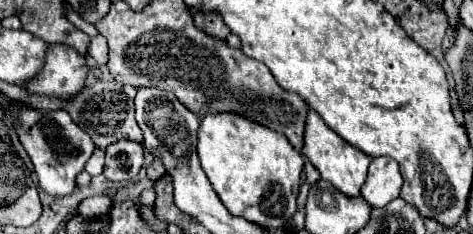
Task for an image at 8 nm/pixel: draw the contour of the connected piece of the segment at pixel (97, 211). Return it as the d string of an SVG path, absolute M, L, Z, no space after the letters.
M92 196L92 198L86 198L80 202L78 210L82 216L88 216L88 218L98 218L98 216L106 216L110 212L112 204L110 204L110 198L108 196Z

